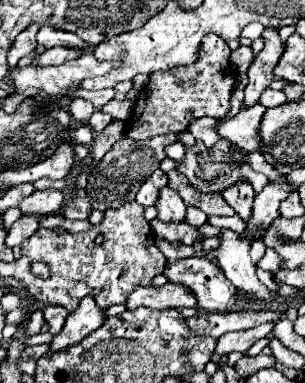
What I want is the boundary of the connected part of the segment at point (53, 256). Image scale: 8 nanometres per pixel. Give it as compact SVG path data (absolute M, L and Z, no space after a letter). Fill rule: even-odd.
M130 201L120 209L108 209L98 225L82 233L54 233L40 227L22 243L22 259L18 259L18 263L28 271L34 261L48 265L48 279L26 271L26 289L38 303L60 305L74 311L82 297L92 295L102 309L108 309L116 303L126 303L132 289L152 287L152 279L164 271L166 259L154 241L156 237L150 223L144 219L144 207Z

